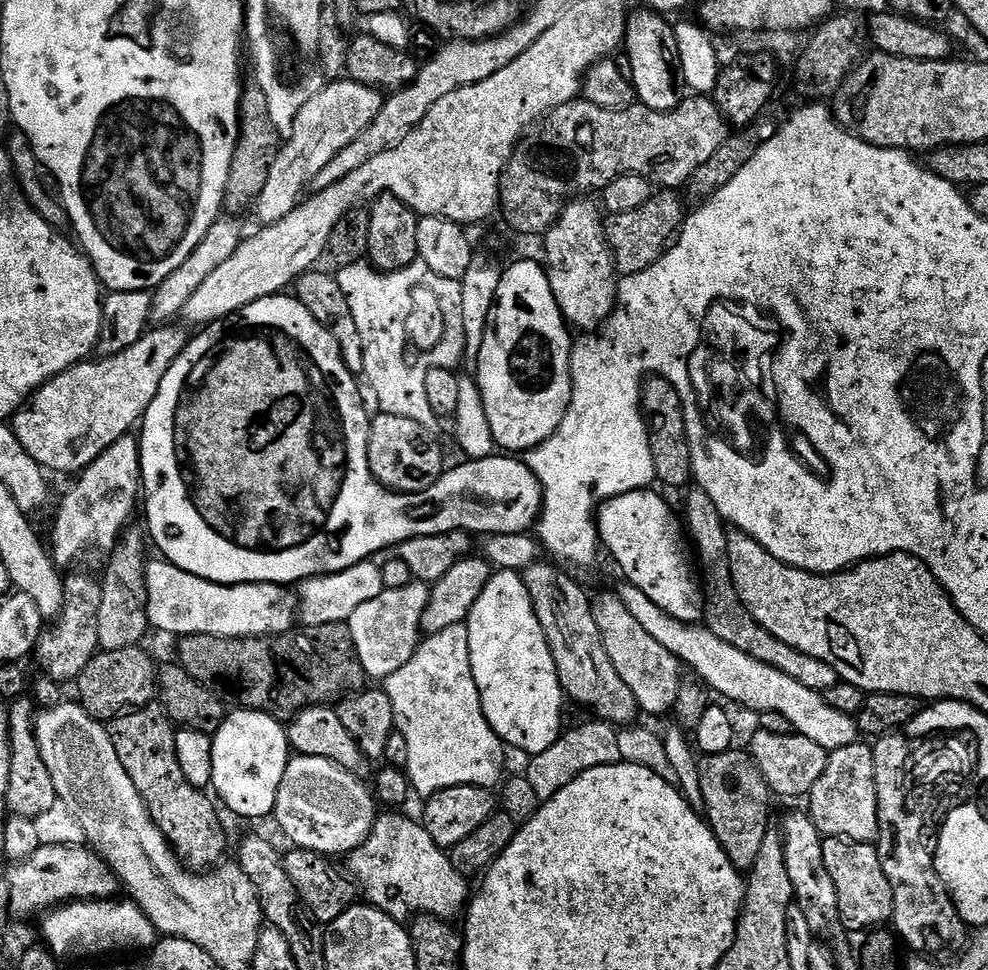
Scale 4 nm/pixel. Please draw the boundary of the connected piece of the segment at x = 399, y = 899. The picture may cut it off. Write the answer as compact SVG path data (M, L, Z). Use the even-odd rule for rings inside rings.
M400 810L384 813L377 815L370 834L346 856L346 871L358 885L363 899L365 896L371 907L380 908L401 922L413 914L455 921L455 916L465 911L470 900L469 877L454 870L451 855L430 838L419 819L411 820Z

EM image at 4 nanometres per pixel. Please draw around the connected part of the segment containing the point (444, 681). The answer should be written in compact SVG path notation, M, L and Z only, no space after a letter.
M467 623L446 626L446 630L431 633L427 638L421 639L410 662L406 662L402 670L394 670L394 674L390 674L382 682L382 691L390 698L390 706L394 706L396 731L406 738L409 750L406 773L411 791L416 796L418 794L420 798L427 798L438 790L454 786L478 786L492 790L505 779L506 745L498 738L498 734L494 734L482 710L478 686L474 682L470 666L470 634Z

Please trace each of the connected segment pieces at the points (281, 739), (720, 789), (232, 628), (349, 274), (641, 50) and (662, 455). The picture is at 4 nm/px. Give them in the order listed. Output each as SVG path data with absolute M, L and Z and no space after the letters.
M232 710L224 717L224 725L212 736L214 754L214 774L211 787L216 788L215 795L220 795L219 803L229 808L236 816L245 816L248 820L260 820L263 816L271 817L276 811L278 786L282 786L282 774L290 759L290 745L285 725L281 721L261 712Z
M747 751L723 752L713 756L704 756L700 760L700 785L702 786L702 798L704 799L703 815L712 827L712 833L718 838L722 850L730 858L730 862L735 868L747 870L754 866L754 861L758 859L758 850L762 850L762 838L770 831L768 824L768 796L770 789L766 778L758 770L758 766L752 761L751 755Z
M156 558L144 570L148 622L160 632L173 632L176 638L194 634L242 637L279 636L296 624L299 599L287 587L274 583L215 584L198 578L168 560Z
M368 262L345 264L339 271L335 273L336 281L338 286L342 286L342 294L346 294L346 302L350 302L350 314L354 314L354 323L358 326L358 334L362 334L362 346L364 347L364 371L362 376L363 379L368 379L368 384L372 387L377 402L380 403L379 411L383 414L394 414L398 418L410 418L414 422L418 422L418 426L422 426L428 432L439 433L438 430L442 420L441 417L434 414L434 410L430 410L430 401L426 398L426 374L435 368L456 370L461 367L464 358L464 347L466 346L466 334L463 333L462 324L461 281L442 278L438 274L434 274L434 270L430 270L430 266L426 266L422 262L400 268L397 272L381 272L379 268L372 267L371 263Z
M633 11L628 18L623 47L630 56L631 65L634 66L632 84L636 88L637 101L650 110L672 112L680 105L680 91L685 91L686 85L680 75L675 27L671 23L668 25L664 20L667 19L659 12Z
M660 376L645 379L640 389L640 410L644 414L644 424L650 438L650 454L654 454L656 479L662 485L680 488L687 480L693 479L693 441L688 435L688 423L684 417L684 403L669 380Z

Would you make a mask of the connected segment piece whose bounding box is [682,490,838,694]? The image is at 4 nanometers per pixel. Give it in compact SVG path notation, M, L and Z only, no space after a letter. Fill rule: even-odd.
M707 490L695 491L689 494L688 501L684 504L682 520L686 525L691 547L698 557L699 571L702 573L703 623L718 638L722 638L722 642L730 642L730 646L742 650L758 662L764 662L766 666L774 666L774 670L782 670L782 674L788 674L790 678L794 678L794 682L802 682L802 686L821 694L830 691L838 683L835 670L826 666L826 662L810 658L810 654L802 654L794 650L794 646L786 646L786 642L774 638L774 634L767 632L746 610L746 606L738 598L734 578L730 574L729 529L718 514L718 506L714 506Z

